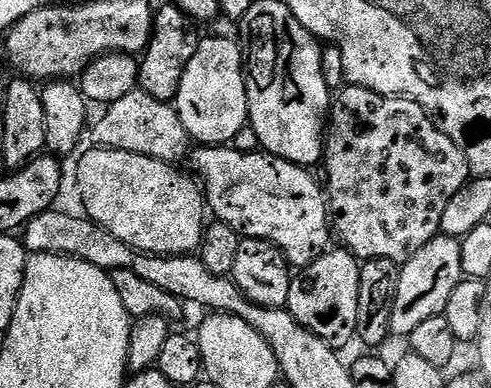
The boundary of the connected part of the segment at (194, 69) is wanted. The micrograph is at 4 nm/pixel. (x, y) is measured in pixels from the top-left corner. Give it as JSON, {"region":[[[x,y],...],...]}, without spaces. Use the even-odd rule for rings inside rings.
{"region":[[[211,36],[208,40],[207,37],[200,39],[199,49],[195,51],[193,58],[189,58],[189,66],[185,66],[185,74],[181,78],[181,90],[173,101],[173,107],[179,112],[185,130],[199,146],[230,145],[237,138],[239,131],[249,124],[245,57],[242,47],[232,40],[226,40],[223,36]]]}

